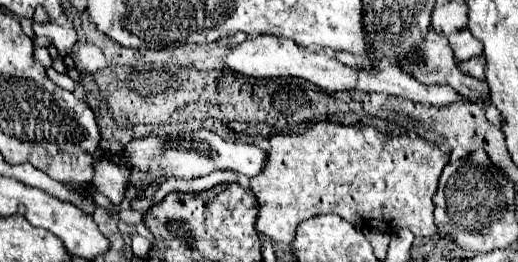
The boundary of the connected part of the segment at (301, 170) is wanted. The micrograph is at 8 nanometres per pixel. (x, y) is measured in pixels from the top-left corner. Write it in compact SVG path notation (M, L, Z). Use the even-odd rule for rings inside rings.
M322 121L322 123L316 123L314 127L310 127L308 131L300 133L300 135L282 135L282 133L272 135L272 137L270 137L270 151L268 151L266 169L264 169L258 177L252 177L252 179L250 179L250 189L254 191L254 195L256 195L256 199L258 199L258 205L260 205L256 229L258 229L258 233L264 233L264 235L268 235L268 237L274 239L274 241L286 241L286 243L290 243L290 241L294 241L294 237L296 237L296 227L298 227L302 221L306 221L306 219L310 219L310 217L316 217L316 215L334 213L334 215L338 215L338 217L354 223L354 225L360 227L360 229L362 229L362 227L374 227L374 229L380 229L380 231L384 231L384 233L394 233L394 231L406 227L406 229L410 229L416 237L432 237L432 235L442 235L442 237L444 237L444 233L440 233L438 227L434 225L434 215L432 215L432 213L434 213L434 203L432 203L432 195L434 195L434 191L436 191L436 187L438 187L438 179L440 179L440 173L442 173L442 169L444 169L446 163L448 163L448 155L442 153L436 145L432 145L432 143L428 143L428 141L422 141L420 137L418 137L418 139L410 139L408 135L392 137L392 135L382 133L382 131L376 131L376 129L372 129L372 127L364 127L364 125L360 125L360 123L358 123L358 125L334 125L334 123Z

